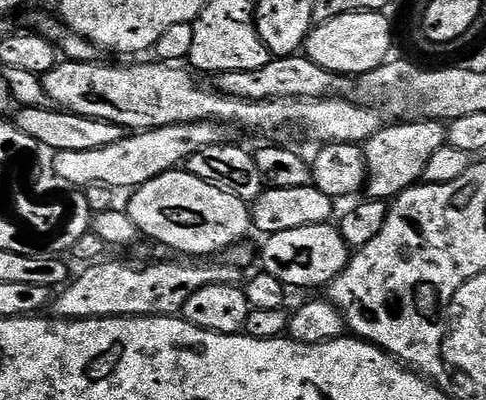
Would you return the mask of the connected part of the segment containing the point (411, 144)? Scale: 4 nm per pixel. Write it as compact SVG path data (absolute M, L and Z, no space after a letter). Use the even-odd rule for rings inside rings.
M437 119L395 121L385 125L372 139L362 144L363 157L367 162L366 198L391 201L402 191L416 186L423 178L429 157L433 157L433 153L437 153L446 141L446 126Z

